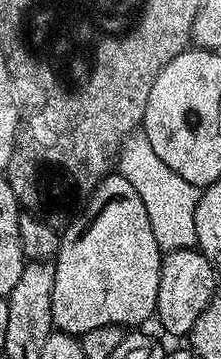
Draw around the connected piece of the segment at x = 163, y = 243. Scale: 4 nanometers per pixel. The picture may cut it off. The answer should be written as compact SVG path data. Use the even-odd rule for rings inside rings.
M137 132L125 139L119 153L119 172L127 184L139 192L139 200L143 200L143 208L147 208L147 220L151 220L151 232L155 232L155 240L161 251L187 250L197 246L195 208L198 187L187 184L183 176L171 172L171 168L163 164L144 133Z

